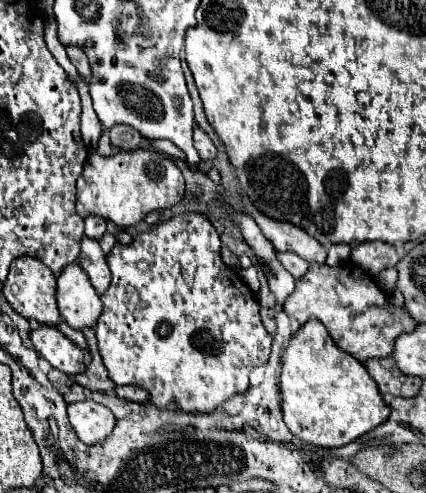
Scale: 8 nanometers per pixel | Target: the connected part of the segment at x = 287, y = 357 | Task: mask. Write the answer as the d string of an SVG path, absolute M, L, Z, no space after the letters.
M316 318L300 326L282 354L280 400L288 430L312 446L344 446L388 418L388 406L364 364L340 350Z

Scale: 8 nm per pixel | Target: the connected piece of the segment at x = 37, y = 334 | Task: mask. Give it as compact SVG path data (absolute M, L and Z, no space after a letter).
M40 326L30 334L34 350L46 358L54 368L76 376L86 370L86 350L78 348L70 338L66 338L56 326Z

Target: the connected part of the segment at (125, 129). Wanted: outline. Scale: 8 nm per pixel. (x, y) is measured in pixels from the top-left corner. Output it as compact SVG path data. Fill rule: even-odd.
M122 124L114 126L108 136L110 136L110 144L116 146L116 148L120 148L120 150L138 148L140 142L142 142L140 132L136 132L136 130L130 128L130 126L122 126Z

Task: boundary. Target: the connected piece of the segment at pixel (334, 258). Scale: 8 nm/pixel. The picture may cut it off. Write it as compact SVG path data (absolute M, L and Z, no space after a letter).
M333 244L328 250L328 266L339 266L350 261L352 247L347 244Z

